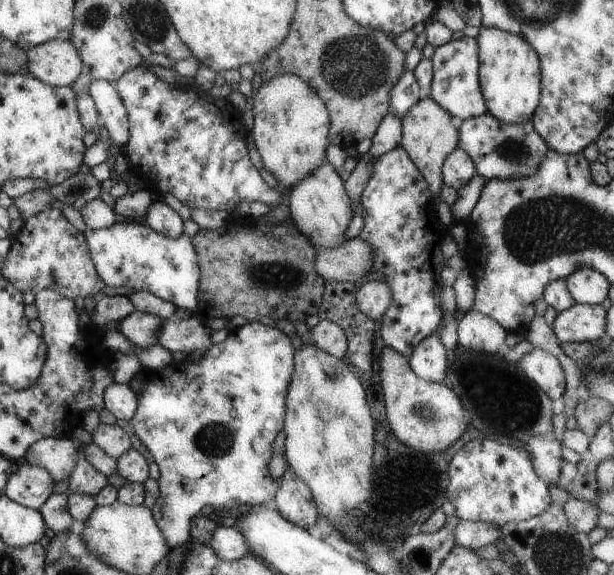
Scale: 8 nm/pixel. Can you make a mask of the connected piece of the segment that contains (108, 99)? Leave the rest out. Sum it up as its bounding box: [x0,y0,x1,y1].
[89,80,129,150]

